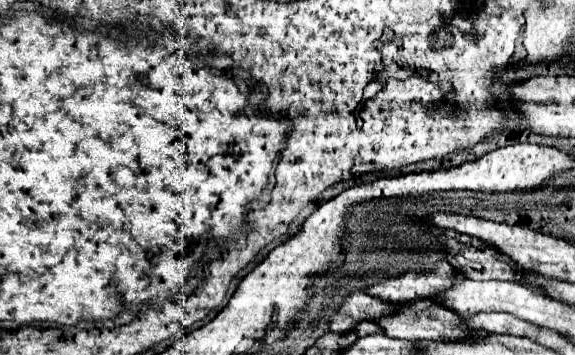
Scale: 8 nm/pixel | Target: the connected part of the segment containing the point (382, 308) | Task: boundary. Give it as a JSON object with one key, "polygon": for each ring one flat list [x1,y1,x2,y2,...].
{"polygon":[[354,292,332,318,330,330,348,332,348,330,354,330,358,322,364,322,364,320,372,322,372,320,378,320,378,316,388,316,396,312,398,312,398,304,378,300,366,292]]}

